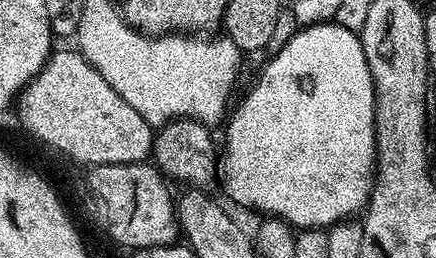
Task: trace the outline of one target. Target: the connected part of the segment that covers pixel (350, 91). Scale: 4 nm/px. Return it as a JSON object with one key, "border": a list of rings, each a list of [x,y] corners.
{"border":[[[333,20],[318,22],[316,26],[304,26],[296,31],[296,34],[264,64],[259,79],[248,88],[247,95],[239,103],[237,103],[238,101],[234,103],[225,122],[227,131],[223,134],[223,142],[221,138],[221,153],[217,158],[217,178],[220,183],[223,181],[224,192],[237,205],[244,206],[247,210],[260,210],[260,215],[282,218],[283,221],[299,230],[330,228],[337,222],[354,219],[371,200],[371,190],[375,187],[375,171],[377,169],[375,157],[375,85],[367,67],[363,45],[359,43],[359,34],[356,31],[339,26]]]}

